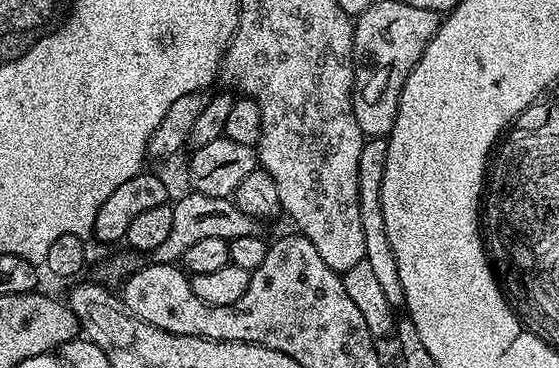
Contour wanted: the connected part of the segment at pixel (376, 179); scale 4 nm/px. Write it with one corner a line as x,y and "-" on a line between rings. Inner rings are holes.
369,137
359,153
359,217
363,221
364,261
372,266
376,280
383,289
384,296
393,309
404,308
405,294
403,281
399,281
399,265
395,261
395,249
391,249
391,240
387,238
387,225
383,222
383,169
387,169
388,138

